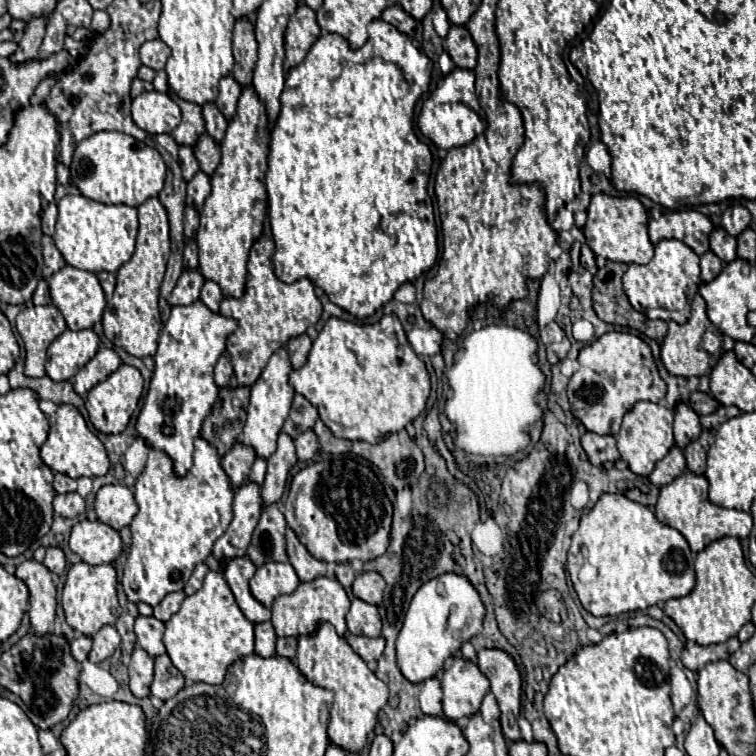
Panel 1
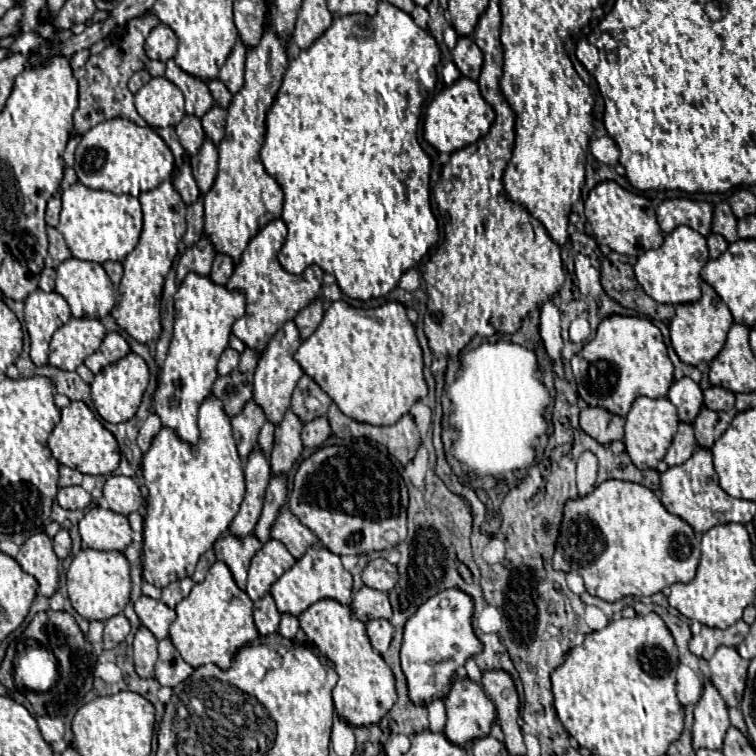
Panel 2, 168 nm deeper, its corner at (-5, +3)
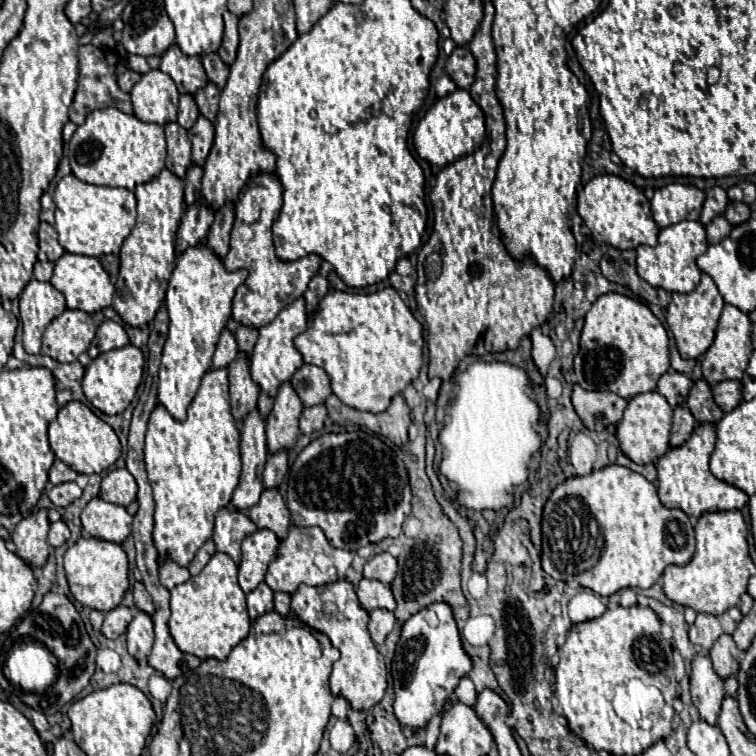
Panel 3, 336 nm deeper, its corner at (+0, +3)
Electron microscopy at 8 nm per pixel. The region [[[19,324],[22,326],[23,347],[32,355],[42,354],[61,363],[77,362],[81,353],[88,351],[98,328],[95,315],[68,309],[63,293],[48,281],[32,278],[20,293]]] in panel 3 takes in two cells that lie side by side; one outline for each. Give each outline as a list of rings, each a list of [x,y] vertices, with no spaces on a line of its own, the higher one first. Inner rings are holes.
[[[32,278],[20,293],[18,300],[23,347],[29,354],[40,354],[45,328],[52,319],[68,309],[65,296],[50,282]]]
[[[65,309],[45,328],[40,354],[61,363],[77,362],[77,357],[88,351],[97,328],[95,315],[86,311]]]

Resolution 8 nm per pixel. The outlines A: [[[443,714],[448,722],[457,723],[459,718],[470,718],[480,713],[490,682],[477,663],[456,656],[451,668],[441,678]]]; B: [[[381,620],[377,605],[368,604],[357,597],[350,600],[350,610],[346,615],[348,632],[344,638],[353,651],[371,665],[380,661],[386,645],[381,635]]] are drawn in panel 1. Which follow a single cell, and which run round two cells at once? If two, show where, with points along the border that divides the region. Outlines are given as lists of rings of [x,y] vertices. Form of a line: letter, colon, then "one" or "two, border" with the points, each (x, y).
A: one
B: two, border (348, 631), (371, 637), (380, 635)

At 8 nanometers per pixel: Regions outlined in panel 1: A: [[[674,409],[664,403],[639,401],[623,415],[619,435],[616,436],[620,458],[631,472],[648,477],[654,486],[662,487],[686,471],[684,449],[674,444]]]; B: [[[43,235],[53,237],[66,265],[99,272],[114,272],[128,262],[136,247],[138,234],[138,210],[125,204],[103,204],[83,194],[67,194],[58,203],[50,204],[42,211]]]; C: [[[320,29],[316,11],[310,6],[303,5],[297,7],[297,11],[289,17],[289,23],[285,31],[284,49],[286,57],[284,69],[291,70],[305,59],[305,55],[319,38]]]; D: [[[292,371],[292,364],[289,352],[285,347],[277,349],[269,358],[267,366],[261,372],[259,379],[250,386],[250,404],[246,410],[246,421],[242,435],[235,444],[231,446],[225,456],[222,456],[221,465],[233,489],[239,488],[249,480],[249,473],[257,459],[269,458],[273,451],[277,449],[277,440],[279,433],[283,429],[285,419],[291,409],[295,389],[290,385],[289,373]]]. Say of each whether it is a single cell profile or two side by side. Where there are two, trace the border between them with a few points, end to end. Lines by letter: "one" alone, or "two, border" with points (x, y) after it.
A: two, border (674, 444), (654, 466), (648, 477)
B: two, border (55, 204), (57, 216), (52, 236)
C: one
D: two, border (238, 440), (243, 444), (250, 445), (258, 456)

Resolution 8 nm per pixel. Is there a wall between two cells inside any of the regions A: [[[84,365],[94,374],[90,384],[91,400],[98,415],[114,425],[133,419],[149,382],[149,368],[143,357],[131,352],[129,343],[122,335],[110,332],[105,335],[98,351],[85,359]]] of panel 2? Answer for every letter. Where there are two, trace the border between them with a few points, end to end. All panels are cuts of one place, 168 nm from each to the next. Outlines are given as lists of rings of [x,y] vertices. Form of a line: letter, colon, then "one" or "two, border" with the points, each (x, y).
A: two, border (130, 352), (115, 362), (104, 366), (94, 376)

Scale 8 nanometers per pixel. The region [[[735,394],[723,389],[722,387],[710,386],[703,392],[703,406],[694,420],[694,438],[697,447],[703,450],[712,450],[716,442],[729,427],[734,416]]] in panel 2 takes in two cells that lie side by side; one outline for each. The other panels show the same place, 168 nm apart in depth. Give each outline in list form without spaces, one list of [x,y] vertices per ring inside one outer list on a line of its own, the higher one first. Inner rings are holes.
[[[710,386],[703,392],[703,406],[710,411],[734,413],[735,394],[722,387]]]
[[[705,406],[694,420],[694,438],[697,447],[703,450],[712,450],[714,442],[716,442],[729,427],[734,413],[726,413],[724,411],[710,411]]]

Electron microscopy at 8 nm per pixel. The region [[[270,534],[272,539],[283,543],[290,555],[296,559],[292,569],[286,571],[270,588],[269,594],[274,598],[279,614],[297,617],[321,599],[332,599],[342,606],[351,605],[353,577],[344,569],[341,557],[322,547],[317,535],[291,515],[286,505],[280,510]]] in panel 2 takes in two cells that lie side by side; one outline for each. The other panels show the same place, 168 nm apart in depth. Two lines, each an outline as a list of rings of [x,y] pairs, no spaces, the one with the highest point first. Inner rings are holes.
[[[286,505],[280,510],[270,534],[272,539],[283,543],[296,560],[302,559],[306,551],[321,546],[317,535],[302,525],[297,517],[291,515]]]
[[[320,546],[306,551],[302,559],[296,560],[292,569],[286,571],[270,588],[269,594],[274,598],[279,614],[297,617],[321,599],[332,599],[342,606],[350,606],[353,577],[344,569],[340,559],[340,556]]]

